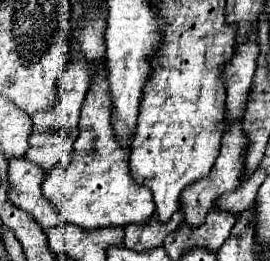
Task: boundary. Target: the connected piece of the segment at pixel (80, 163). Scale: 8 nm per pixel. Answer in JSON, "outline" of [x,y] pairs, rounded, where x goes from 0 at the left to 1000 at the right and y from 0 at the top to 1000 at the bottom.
{"outline":[[[393,268],[378,276],[378,299],[333,330],[319,360],[319,391],[304,398],[304,437],[296,437],[296,475],[289,475],[289,529],[274,544],[274,590],[259,605],[259,628],[244,644],[200,644],[178,659],[156,728],[163,751],[185,759],[215,805],[230,812],[244,851],[267,851],[296,866],[304,881],[363,881],[363,874],[400,874],[400,866],[467,866],[496,851],[533,851],[570,820],[570,766],[563,743],[541,713],[511,713],[489,674],[481,674],[481,559],[452,559],[422,529],[422,498],[407,498],[407,360],[393,360]]]}

